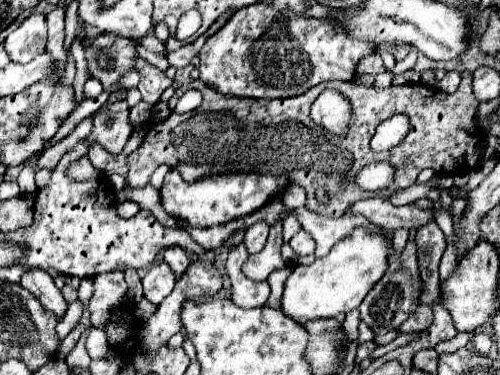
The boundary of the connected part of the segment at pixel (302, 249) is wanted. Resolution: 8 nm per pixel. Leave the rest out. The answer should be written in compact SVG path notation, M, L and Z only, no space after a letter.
M305 231L295 233L293 239L289 241L289 245L297 255L313 255L313 251L315 251L315 241Z

